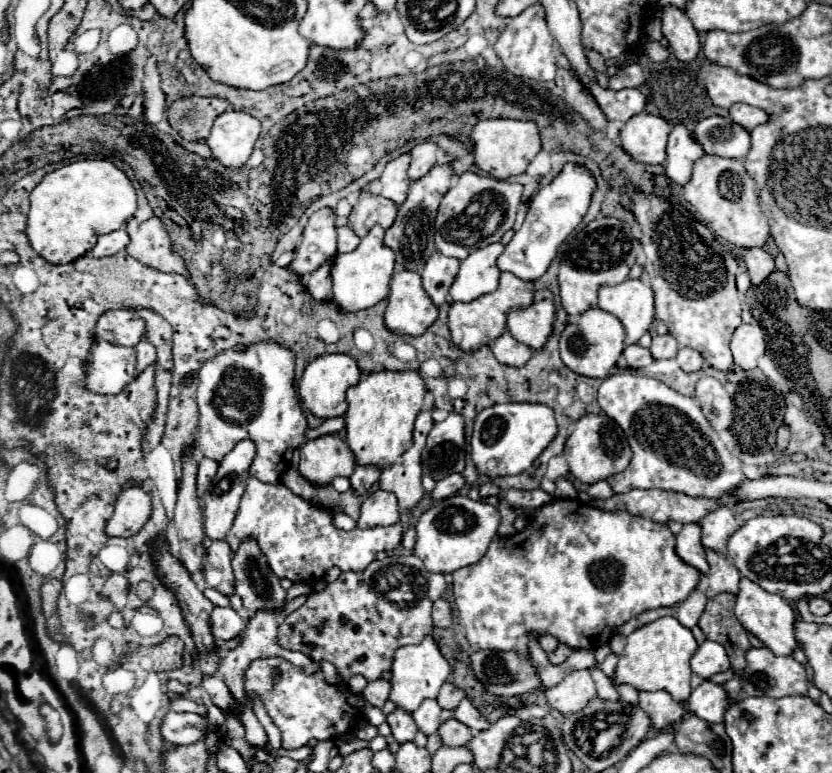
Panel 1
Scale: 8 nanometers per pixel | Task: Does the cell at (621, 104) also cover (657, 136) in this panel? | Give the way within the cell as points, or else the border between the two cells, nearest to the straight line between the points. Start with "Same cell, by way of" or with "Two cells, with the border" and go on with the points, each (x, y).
Two cells, with the border (621, 148), (621, 138), (619, 136), (621, 136), (623, 126), (627, 124), (627, 120), (645, 111)

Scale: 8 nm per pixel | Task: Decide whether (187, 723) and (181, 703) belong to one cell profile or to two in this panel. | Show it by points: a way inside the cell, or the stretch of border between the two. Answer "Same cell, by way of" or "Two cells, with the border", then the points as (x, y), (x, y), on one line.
Two cells, with the border (170, 709), (172, 711), (178, 710), (180, 713), (197, 713), (207, 718)

